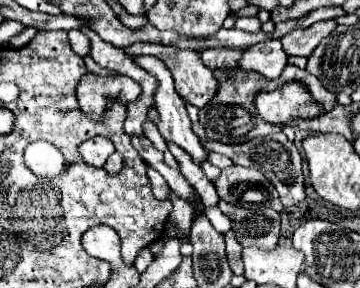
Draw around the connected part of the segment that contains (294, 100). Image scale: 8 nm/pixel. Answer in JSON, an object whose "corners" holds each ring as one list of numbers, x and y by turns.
{"corners":[[300,81,284,83,274,91,260,91,254,105,264,121,276,125,290,125,294,119,312,119,322,113,322,107]]}

